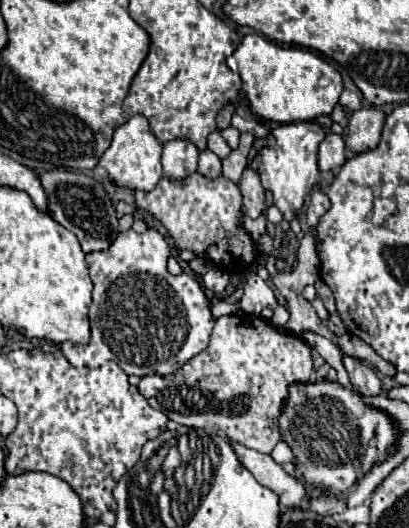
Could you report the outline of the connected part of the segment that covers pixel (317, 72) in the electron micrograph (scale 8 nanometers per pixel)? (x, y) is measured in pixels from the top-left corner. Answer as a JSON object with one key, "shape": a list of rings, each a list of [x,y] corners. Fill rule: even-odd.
{"shape":[[[247,34],[226,64],[241,76],[251,110],[265,120],[281,124],[331,114],[343,92],[341,74],[321,56],[303,48],[281,48],[259,34]]]}

